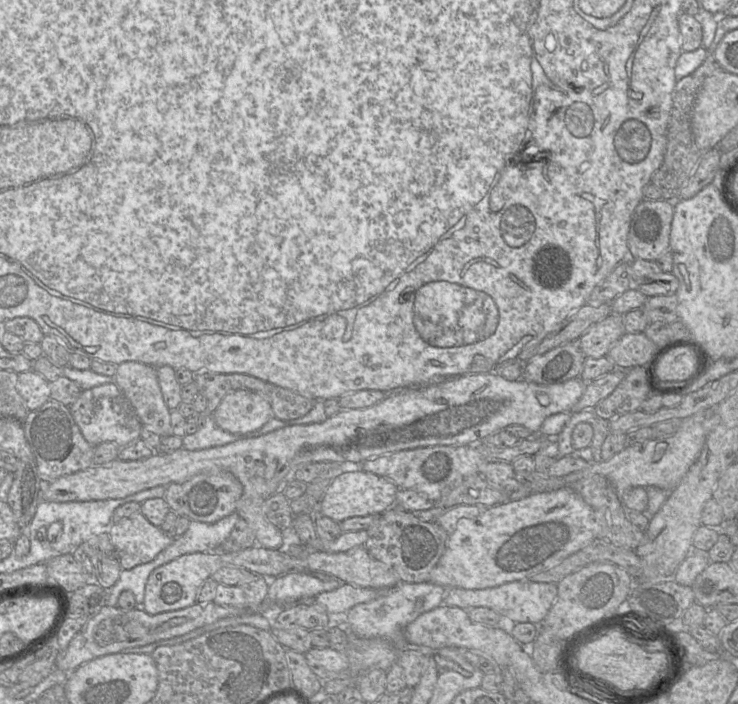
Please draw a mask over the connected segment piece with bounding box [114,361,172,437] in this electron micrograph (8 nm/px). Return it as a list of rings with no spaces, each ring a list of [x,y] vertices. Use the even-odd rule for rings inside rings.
[[[123,362],[117,365],[114,383],[130,401],[144,428],[161,437],[172,435],[171,410],[164,401],[155,367]]]

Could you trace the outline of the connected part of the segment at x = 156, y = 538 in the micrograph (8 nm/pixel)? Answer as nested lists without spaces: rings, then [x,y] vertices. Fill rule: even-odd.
[[[141,511],[112,523],[108,529],[108,534],[118,555],[120,566],[126,570],[152,561],[176,539],[163,532],[160,527],[151,524]]]

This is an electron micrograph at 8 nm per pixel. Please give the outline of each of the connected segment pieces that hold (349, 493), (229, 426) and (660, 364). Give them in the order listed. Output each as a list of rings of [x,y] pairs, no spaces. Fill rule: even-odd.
[[[363,470],[346,471],[333,479],[319,502],[319,512],[340,523],[351,517],[379,515],[396,505],[398,487],[390,480]]]
[[[244,389],[226,394],[212,415],[219,428],[237,435],[254,433],[274,417],[266,398]]]
[[[678,346],[656,358],[649,366],[648,375],[656,384],[682,383],[696,369],[696,354],[688,347]]]

